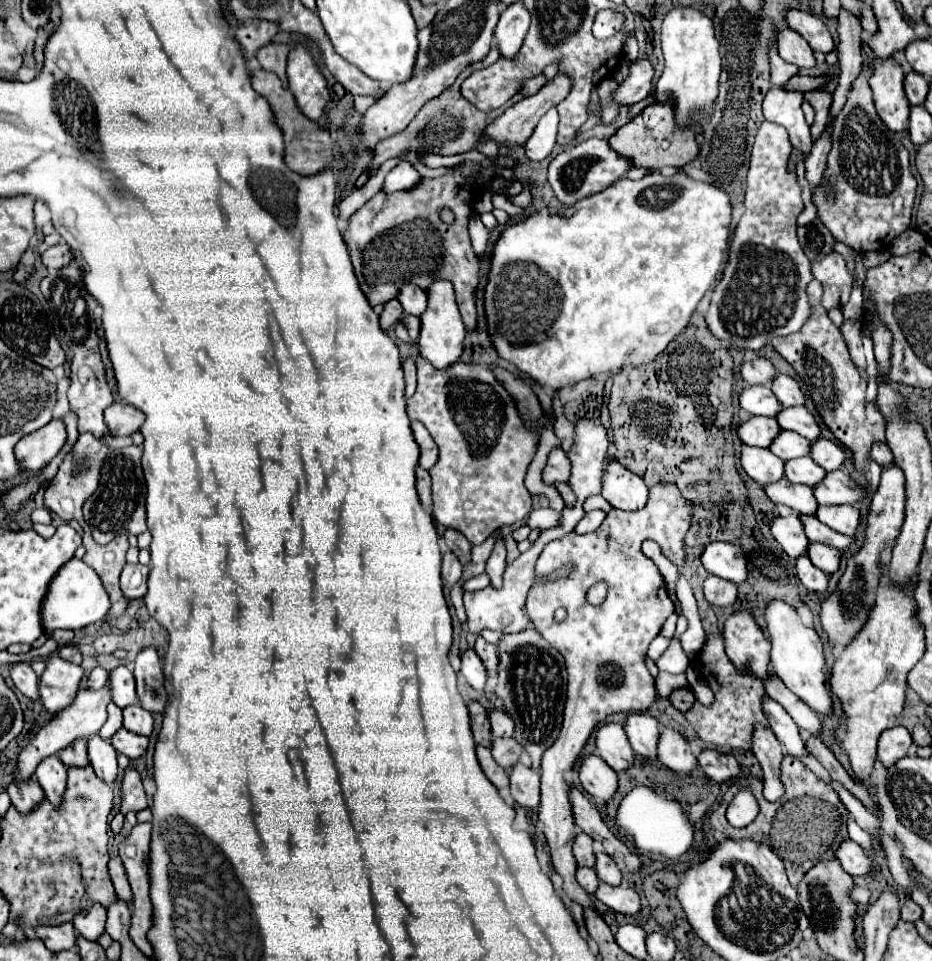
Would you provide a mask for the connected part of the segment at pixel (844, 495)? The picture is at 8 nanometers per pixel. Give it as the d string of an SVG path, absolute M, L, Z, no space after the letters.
M841 469L827 473L827 479L819 483L819 487L813 489L813 495L819 505L839 505L839 503L857 503L865 489L857 487Z

